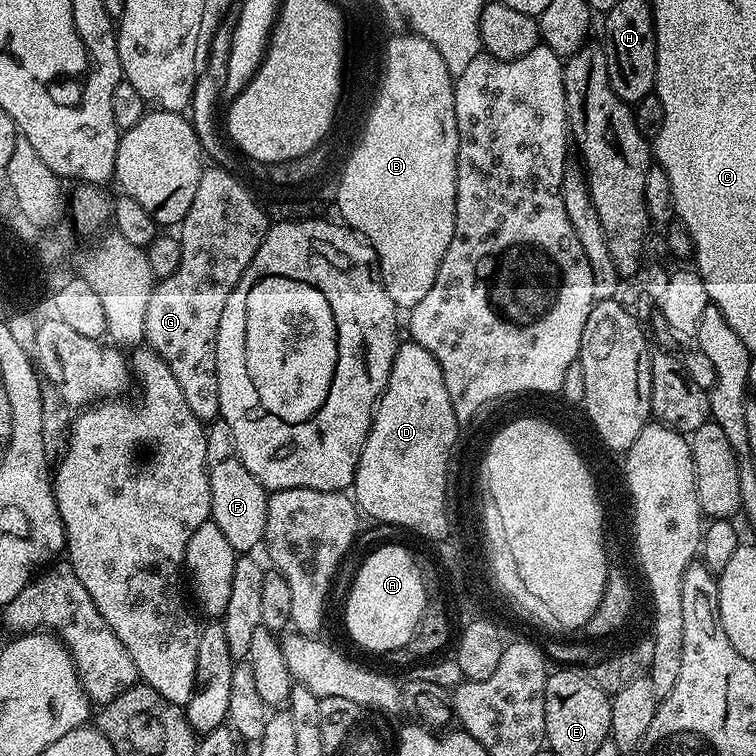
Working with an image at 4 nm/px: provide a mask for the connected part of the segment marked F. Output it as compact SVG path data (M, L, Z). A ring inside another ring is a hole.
M215 419L207 425L206 428L208 434L208 441L206 442L206 466L208 467L208 481L210 482L210 506L212 507L211 520L213 520L218 526L218 530L222 530L223 536L226 538L226 542L230 542L230 546L234 546L234 550L238 554L252 554L255 553L255 548L258 549L264 543L264 535L266 534L266 506L268 505L269 493L260 485L258 478L254 478L254 474L250 474L250 470L246 470L246 466L242 462L242 458L236 452L236 443L234 438L230 434L230 426L226 426L226 422L222 419Z

